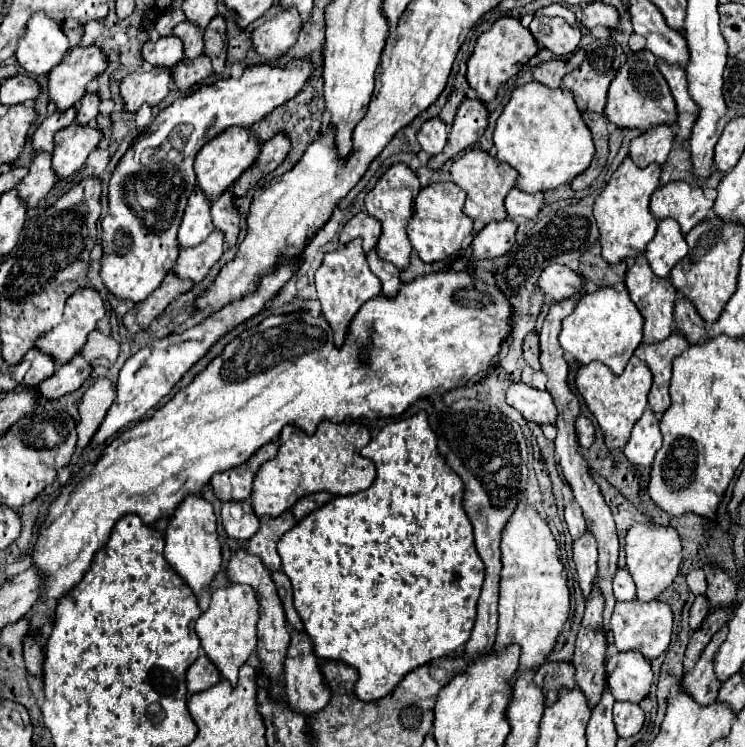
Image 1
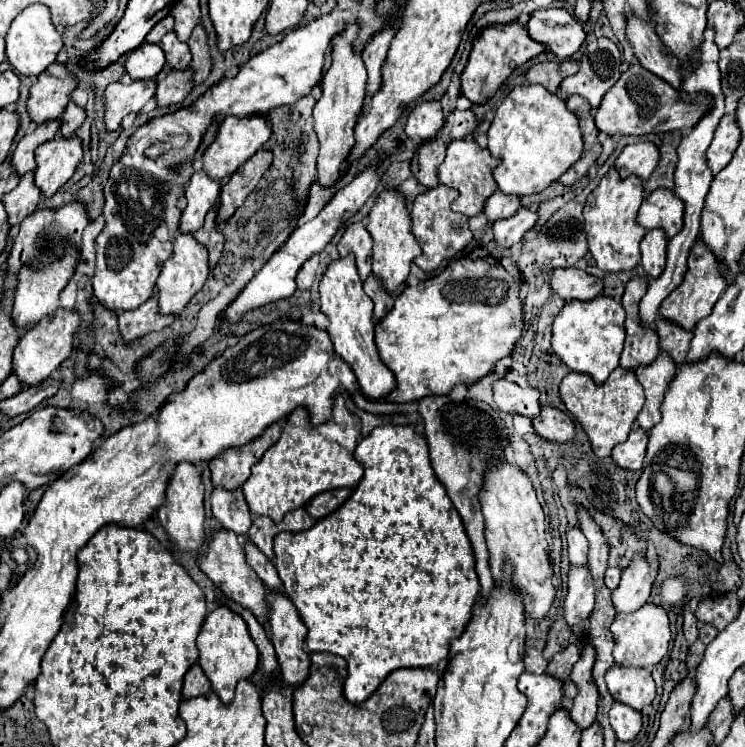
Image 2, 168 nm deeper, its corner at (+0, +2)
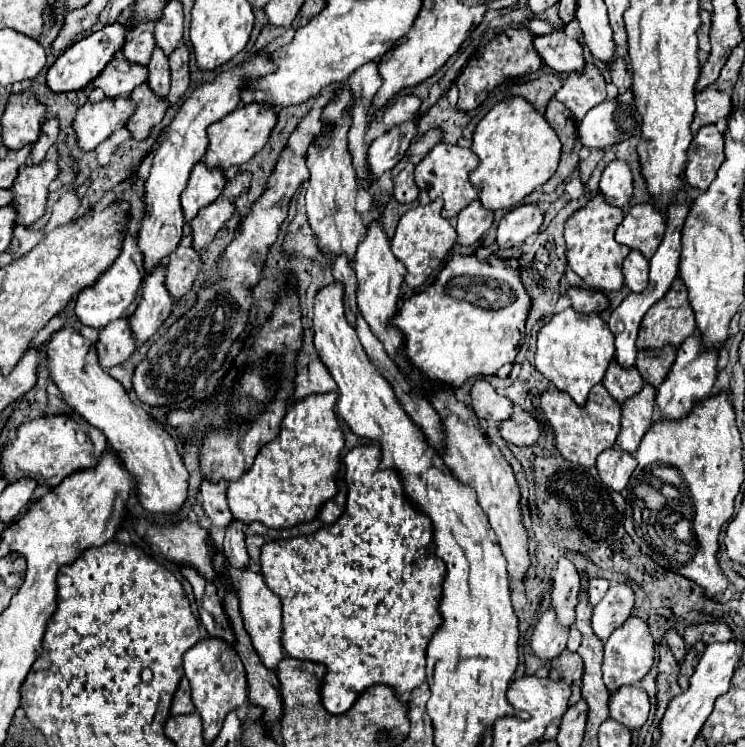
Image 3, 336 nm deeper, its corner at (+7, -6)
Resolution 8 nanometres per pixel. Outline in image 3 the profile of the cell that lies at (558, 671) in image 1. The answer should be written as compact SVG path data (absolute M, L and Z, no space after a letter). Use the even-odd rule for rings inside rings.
M565 649L561 657L551 661L549 677L557 681L565 681L571 687L569 705L575 705L581 699L581 675L583 675L583 659L569 649Z

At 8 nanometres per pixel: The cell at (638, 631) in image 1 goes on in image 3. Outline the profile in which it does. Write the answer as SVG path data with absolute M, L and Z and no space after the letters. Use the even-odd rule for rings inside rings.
M629 617L619 629L611 633L605 641L605 659L603 659L603 681L609 693L615 693L623 685L637 685L651 669L655 661L655 647L649 627L639 617Z

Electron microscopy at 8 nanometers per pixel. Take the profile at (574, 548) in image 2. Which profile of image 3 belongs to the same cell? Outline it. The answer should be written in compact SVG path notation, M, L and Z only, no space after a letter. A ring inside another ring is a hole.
M561 557L557 569L553 573L553 589L551 589L551 609L557 615L557 623L561 627L571 627L575 623L575 607L579 603L581 579L571 563L571 559Z

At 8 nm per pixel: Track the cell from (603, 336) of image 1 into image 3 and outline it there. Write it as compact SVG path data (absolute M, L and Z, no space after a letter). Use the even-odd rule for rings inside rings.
M569 307L561 313L555 313L551 321L539 329L535 369L545 379L549 379L559 391L567 393L577 405L585 405L591 387L601 383L611 361L613 333L609 333L607 323L597 313L585 315Z

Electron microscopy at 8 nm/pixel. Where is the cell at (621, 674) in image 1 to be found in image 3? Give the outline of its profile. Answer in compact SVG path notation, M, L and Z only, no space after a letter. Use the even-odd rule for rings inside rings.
M639 685L621 687L619 693L613 693L609 699L611 717L615 721L621 721L621 725L625 725L631 731L645 725L649 717L649 707L649 697Z

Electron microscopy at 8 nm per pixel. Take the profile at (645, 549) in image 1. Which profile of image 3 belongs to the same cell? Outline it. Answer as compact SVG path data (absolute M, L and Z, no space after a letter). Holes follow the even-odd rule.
M611 583L609 591L605 597L593 607L591 615L591 627L593 633L601 639L607 641L609 635L627 621L633 609L633 591L629 585L619 585Z

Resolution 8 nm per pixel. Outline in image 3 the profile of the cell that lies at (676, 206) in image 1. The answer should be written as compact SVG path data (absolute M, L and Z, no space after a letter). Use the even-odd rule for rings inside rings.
M651 203L633 205L621 225L617 227L615 241L639 251L645 259L651 259L665 233L665 217L653 209Z

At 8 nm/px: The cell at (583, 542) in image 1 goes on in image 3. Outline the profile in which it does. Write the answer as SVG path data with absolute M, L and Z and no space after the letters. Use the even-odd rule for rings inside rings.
M553 609L545 611L533 627L531 635L531 651L541 661L551 661L561 655L567 643L569 629L557 629L557 619L553 617Z

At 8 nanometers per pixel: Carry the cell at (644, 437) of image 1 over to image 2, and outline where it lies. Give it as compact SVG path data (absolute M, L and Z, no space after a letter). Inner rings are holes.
M634 427L630 431L628 439L614 447L612 459L622 469L638 471L638 469L642 469L642 461L646 457L646 447L648 447L648 431L644 431L640 427Z

